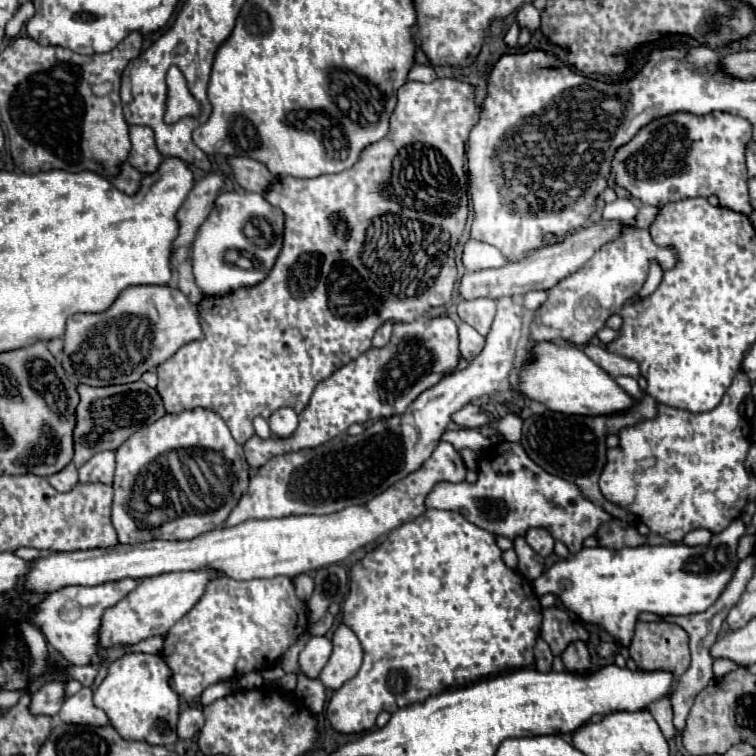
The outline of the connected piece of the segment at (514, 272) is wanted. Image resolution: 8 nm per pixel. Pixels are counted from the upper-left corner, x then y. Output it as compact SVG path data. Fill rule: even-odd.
M602 219L592 221L582 231L568 235L562 243L536 249L528 257L524 257L522 261L508 263L508 265L498 267L498 269L484 269L484 271L466 273L460 281L460 297L462 299L474 299L474 297L500 299L500 297L514 297L514 295L522 297L524 293L528 293L532 289L548 291L564 277L578 271L606 241L612 241L614 237L618 237L624 227L626 225L618 225L616 221L602 221Z

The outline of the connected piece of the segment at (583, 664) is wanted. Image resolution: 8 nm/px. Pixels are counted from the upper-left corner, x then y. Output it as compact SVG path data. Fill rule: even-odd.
M574 641L574 643L570 643L560 657L562 657L564 667L566 667L568 671L586 673L586 671L590 669L590 653L588 653L588 647L586 647L584 641Z

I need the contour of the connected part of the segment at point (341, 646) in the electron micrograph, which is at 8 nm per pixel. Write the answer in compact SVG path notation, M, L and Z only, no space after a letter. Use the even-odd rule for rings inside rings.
M344 623L338 625L332 637L332 655L328 663L324 665L318 679L328 689L338 689L342 683L346 683L350 677L358 673L362 665L362 647L358 637L352 629L348 629Z

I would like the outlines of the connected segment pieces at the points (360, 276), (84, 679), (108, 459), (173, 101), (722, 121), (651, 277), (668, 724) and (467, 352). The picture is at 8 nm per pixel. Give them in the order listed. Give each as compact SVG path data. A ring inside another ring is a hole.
M438 77L432 83L418 83L418 81L406 81L398 89L398 103L394 113L390 115L390 129L388 135L376 143L370 143L360 151L358 163L354 163L350 169L334 175L320 175L314 179L298 179L298 177L280 177L274 181L274 185L266 191L266 199L280 207L286 215L286 229L284 229L284 247L282 253L270 271L270 275L256 287L250 289L238 289L234 293L228 293L224 297L204 297L200 305L200 325L204 331L204 337L200 341L190 341L182 345L168 361L158 365L158 393L164 399L168 413L180 413L184 409L204 407L214 409L220 413L220 417L226 421L226 425L232 431L232 437L244 445L252 435L252 419L256 415L262 415L268 419L276 409L280 407L294 407L296 413L300 413L308 401L310 393L314 391L314 385L318 381L330 377L334 369L354 361L354 357L362 355L366 349L372 347L372 337L376 329L384 321L414 321L414 317L424 315L430 307L446 305L452 299L452 291L458 279L458 269L454 261L454 247L460 241L466 221L468 221L468 193L466 193L466 175L464 175L464 145L468 141L470 129L478 123L482 107L476 103L476 89L470 83L450 79L450 77ZM418 143L434 149L434 151L418 151Z
M86 665L86 667L68 667L66 669L66 673L72 677L72 679L76 679L76 681L80 681L84 687L90 687L92 683L94 683L94 679L96 679L96 669L94 667L90 667L90 665Z
M106 451L106 453L96 453L90 461L86 461L86 465L80 467L80 481L82 483L104 483L104 485L112 485L114 479L114 453Z
M170 67L168 77L166 77L166 85L168 85L166 123L176 123L178 119L182 119L186 115L198 115L200 113L200 105L190 95L190 91L186 87L186 79L182 77L178 67Z
M674 113L652 121L650 125L642 127L640 133L622 149L616 151L612 161L612 171L616 173L618 185L628 189L632 197L640 199L644 205L664 205L670 201L680 201L688 197L710 197L716 195L722 207L732 211L750 215L752 205L746 189L746 161L744 151L746 143L752 139L750 123L742 117L730 113L708 113L708 115L692 115L692 113Z
M652 261L652 265L650 265L650 271L648 271L648 279L646 279L646 283L644 283L644 287L642 287L642 291L638 293L640 297L646 297L646 295L650 295L650 293L654 293L654 289L660 285L660 281L662 281L662 267L656 263L656 261Z
M664 697L662 701L656 701L654 705L648 707L648 711L652 713L652 717L656 719L656 723L660 725L662 733L666 739L674 737L674 723L672 723L672 705L670 705L670 697Z
M464 321L458 325L458 333L460 333L460 355L466 361L472 361L484 349L486 337L482 337L472 325Z

